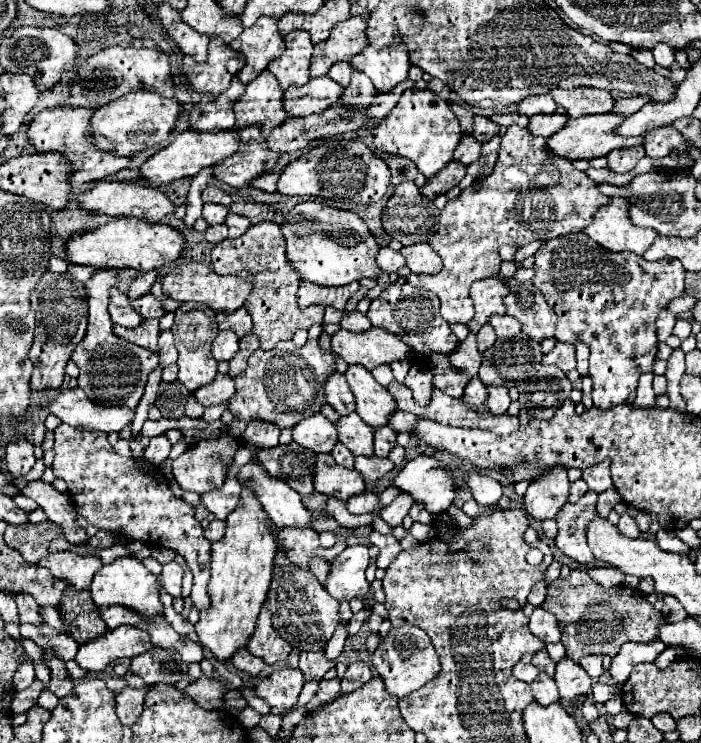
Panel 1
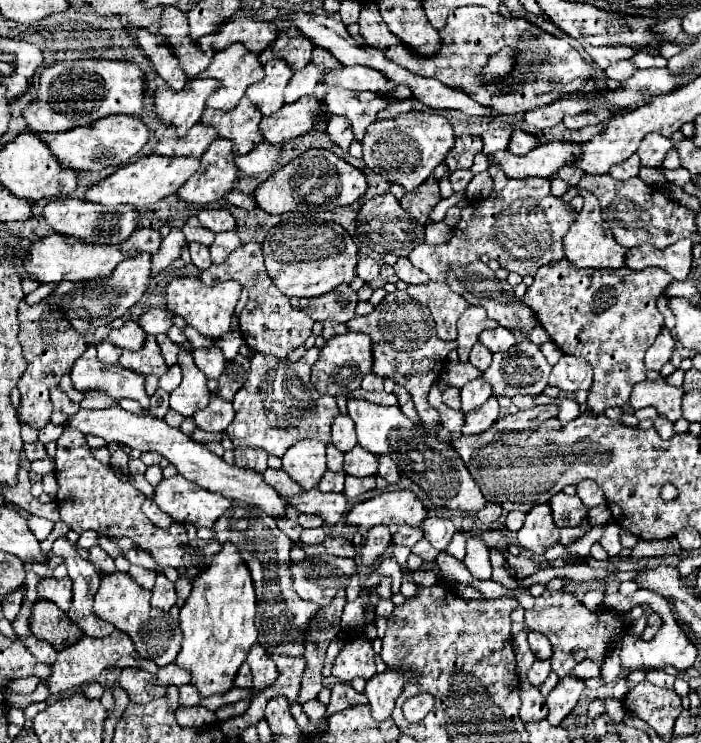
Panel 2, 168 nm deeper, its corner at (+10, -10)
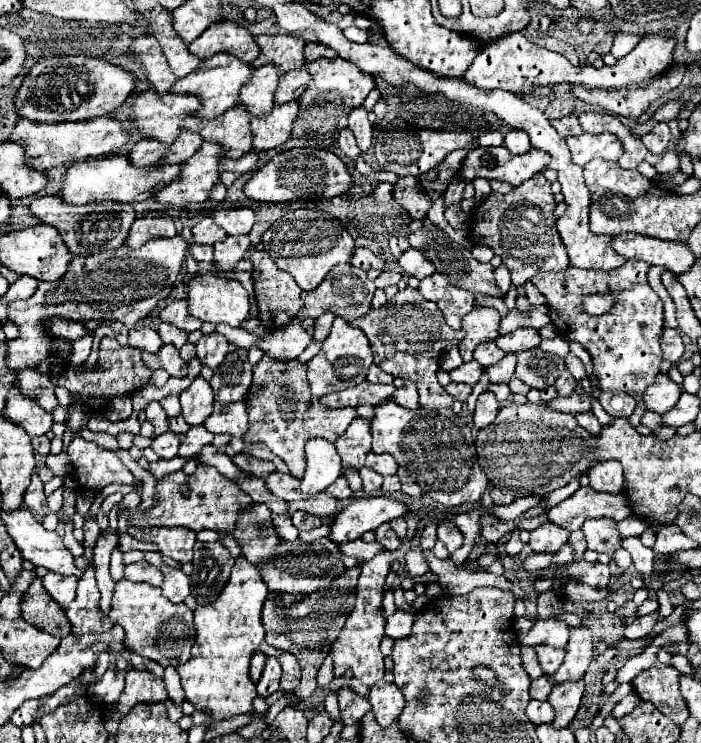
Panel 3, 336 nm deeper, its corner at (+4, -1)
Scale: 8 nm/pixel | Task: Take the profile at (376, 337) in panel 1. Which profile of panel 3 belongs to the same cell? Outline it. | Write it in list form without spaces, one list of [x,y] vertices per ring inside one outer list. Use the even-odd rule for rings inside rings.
[[[336,317],[332,323],[332,331],[324,339],[320,353],[308,361],[310,389],[316,397],[324,397],[332,391],[342,391],[352,385],[360,385],[366,381],[366,373],[370,365],[372,365],[372,351],[370,351],[368,337],[362,333],[362,329],[352,327],[342,317]]]

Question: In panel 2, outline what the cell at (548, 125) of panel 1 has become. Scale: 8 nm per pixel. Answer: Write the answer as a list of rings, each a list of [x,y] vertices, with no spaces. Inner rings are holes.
[[[514,130],[512,132],[512,138],[508,142],[508,150],[516,156],[524,156],[528,154],[530,150],[534,150],[534,146],[538,144],[538,138],[534,138],[532,134],[526,134],[522,130]]]

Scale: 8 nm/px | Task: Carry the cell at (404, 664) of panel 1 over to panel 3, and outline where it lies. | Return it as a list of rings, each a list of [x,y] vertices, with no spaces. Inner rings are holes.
[[[376,683],[372,685],[372,691],[370,691],[370,705],[378,725],[388,727],[402,713],[404,697],[402,697],[402,691],[396,687],[396,683]]]

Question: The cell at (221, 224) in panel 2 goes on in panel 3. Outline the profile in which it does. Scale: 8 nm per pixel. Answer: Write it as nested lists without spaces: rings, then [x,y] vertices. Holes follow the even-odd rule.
[[[250,207],[236,209],[216,209],[212,213],[216,225],[220,225],[228,235],[246,235],[254,225],[254,211]]]

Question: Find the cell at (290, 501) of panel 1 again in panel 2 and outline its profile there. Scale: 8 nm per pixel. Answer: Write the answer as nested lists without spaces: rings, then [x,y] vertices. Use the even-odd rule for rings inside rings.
[[[114,406],[108,410],[80,410],[78,414],[74,414],[70,418],[68,426],[80,430],[82,434],[94,434],[94,436],[104,438],[106,442],[118,442],[128,448],[136,448],[140,452],[160,452],[164,458],[170,460],[170,464],[176,466],[180,476],[184,476],[186,480],[194,482],[210,492],[218,492],[224,498],[258,506],[272,518],[284,516],[284,510],[286,510],[284,500],[278,496],[278,492],[274,488],[270,488],[264,482],[262,474],[226,464],[220,456],[212,454],[208,448],[194,442],[188,434],[180,432],[180,428],[172,428],[160,418],[154,418],[150,414],[132,414],[132,412],[126,412],[118,406]]]

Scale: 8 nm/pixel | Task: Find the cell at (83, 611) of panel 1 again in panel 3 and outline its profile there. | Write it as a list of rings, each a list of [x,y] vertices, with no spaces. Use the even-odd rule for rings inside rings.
[[[34,579],[22,601],[22,619],[54,637],[66,637],[72,633],[72,625],[66,619],[66,613],[56,601],[48,595],[40,579]]]

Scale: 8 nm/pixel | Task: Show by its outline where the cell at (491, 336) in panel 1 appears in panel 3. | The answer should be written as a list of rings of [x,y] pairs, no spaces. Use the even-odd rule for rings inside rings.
[[[486,341],[482,345],[478,345],[474,349],[474,359],[482,365],[482,367],[490,367],[494,363],[498,363],[506,353],[494,343],[494,341]]]

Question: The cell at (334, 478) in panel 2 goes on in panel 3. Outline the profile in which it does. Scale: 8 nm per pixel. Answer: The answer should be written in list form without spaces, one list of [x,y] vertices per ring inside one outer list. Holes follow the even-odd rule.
[[[340,475],[340,477],[334,481],[334,485],[330,485],[326,491],[328,491],[330,495],[338,497],[338,499],[348,499],[348,497],[352,497],[352,489],[350,489],[350,485],[348,485],[348,481],[346,481],[344,475]]]

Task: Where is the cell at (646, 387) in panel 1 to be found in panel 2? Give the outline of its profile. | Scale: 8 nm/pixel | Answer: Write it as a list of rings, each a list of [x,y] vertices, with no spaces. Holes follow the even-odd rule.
[[[664,378],[654,381],[644,380],[638,386],[634,386],[630,404],[634,410],[652,406],[660,416],[668,418],[670,422],[676,422],[682,414],[682,396],[684,396],[684,390],[666,384]]]

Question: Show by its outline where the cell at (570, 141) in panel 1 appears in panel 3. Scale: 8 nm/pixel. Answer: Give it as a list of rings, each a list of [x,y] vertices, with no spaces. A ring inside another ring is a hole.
[[[504,145],[502,147],[478,147],[468,153],[464,159],[462,171],[458,177],[472,181],[476,177],[508,181],[520,185],[530,179],[534,173],[540,173],[548,167],[550,155],[540,149],[530,149],[522,155],[512,155]]]

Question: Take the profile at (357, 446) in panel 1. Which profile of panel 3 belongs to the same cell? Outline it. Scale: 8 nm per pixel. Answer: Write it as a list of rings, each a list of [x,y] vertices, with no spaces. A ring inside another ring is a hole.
[[[374,451],[366,455],[366,467],[374,469],[380,475],[394,475],[396,473],[396,461],[392,455],[376,455]]]

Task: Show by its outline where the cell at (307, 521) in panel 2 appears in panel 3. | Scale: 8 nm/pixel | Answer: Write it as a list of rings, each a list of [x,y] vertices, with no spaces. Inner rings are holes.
[[[296,511],[292,517],[292,523],[300,529],[300,531],[306,531],[306,529],[316,529],[322,525],[322,519],[316,517],[316,515],[308,515],[304,511]]]

